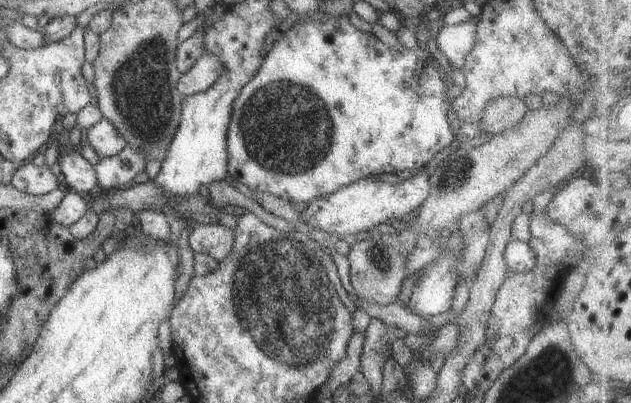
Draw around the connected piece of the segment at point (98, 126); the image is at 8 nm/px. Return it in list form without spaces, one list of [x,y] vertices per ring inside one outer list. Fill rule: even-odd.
[[[104,117],[88,128],[82,137],[93,146],[100,159],[114,156],[127,146],[120,131]]]

